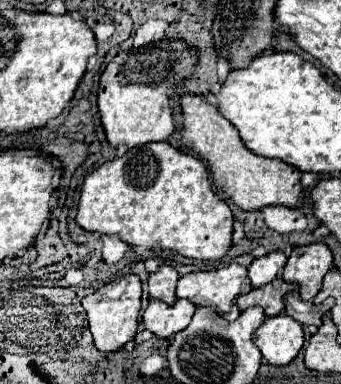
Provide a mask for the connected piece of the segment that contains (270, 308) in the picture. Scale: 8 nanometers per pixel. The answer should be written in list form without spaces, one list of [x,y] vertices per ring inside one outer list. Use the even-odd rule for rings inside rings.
[[[277,277],[271,283],[263,285],[263,287],[257,287],[257,289],[251,289],[249,293],[241,295],[237,299],[237,303],[239,303],[241,311],[245,311],[251,305],[259,305],[259,307],[263,307],[267,317],[273,317],[273,315],[279,315],[283,311],[285,293],[297,291],[297,289],[299,289],[297,283],[287,283],[281,277]]]

